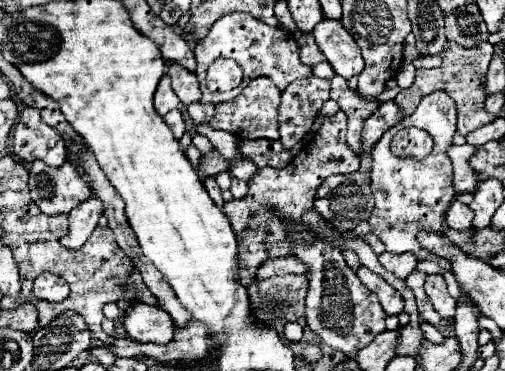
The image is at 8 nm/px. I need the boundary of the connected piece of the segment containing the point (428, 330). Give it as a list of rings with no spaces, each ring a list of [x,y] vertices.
[[[418,318],[418,322],[420,322],[420,330],[422,330],[422,334],[424,334],[426,340],[430,340],[430,342],[442,342],[444,340],[444,336],[438,332],[438,328],[434,328],[432,324],[424,322],[422,318]]]

